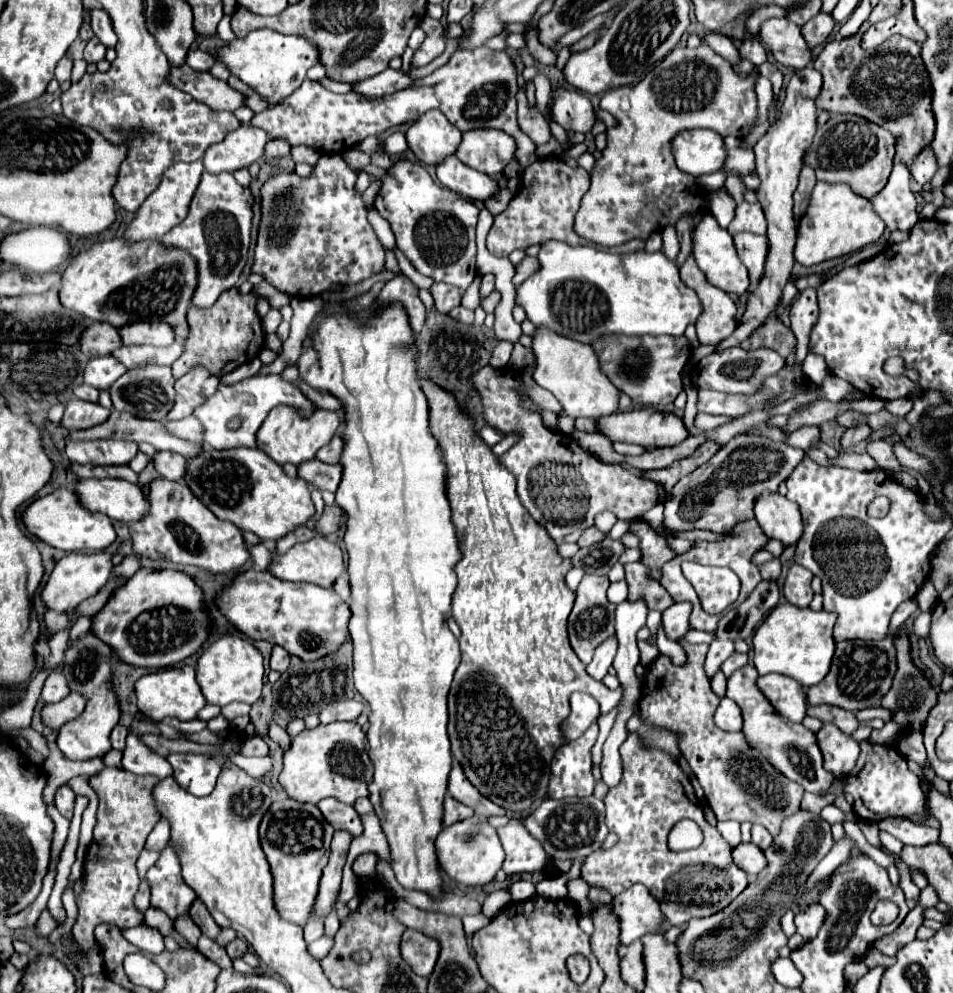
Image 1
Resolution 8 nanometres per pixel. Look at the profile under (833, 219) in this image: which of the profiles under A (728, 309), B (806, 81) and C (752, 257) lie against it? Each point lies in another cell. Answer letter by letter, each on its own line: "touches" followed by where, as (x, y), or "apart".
A: apart
B: touches (796, 241)
C: apart

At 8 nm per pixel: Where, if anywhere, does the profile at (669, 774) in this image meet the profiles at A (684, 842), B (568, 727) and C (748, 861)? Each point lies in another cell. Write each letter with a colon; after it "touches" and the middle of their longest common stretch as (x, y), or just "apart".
A: touches (685, 849)
B: apart
C: touches (737, 865)

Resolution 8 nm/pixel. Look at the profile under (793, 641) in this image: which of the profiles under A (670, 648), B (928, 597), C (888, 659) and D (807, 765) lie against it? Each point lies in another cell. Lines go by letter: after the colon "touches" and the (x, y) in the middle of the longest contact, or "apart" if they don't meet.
A: apart
B: apart
C: touches (828, 670)
D: touches (756, 669)

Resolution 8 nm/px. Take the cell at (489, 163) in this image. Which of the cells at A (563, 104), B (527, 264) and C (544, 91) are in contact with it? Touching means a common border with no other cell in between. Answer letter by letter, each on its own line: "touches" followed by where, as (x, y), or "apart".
A: apart
B: apart
C: apart

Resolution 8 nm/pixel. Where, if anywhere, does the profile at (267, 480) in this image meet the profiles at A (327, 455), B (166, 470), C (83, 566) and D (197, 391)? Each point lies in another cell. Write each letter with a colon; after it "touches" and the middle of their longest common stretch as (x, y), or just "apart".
A: apart
B: touches (186, 469)
C: apart
D: apart

